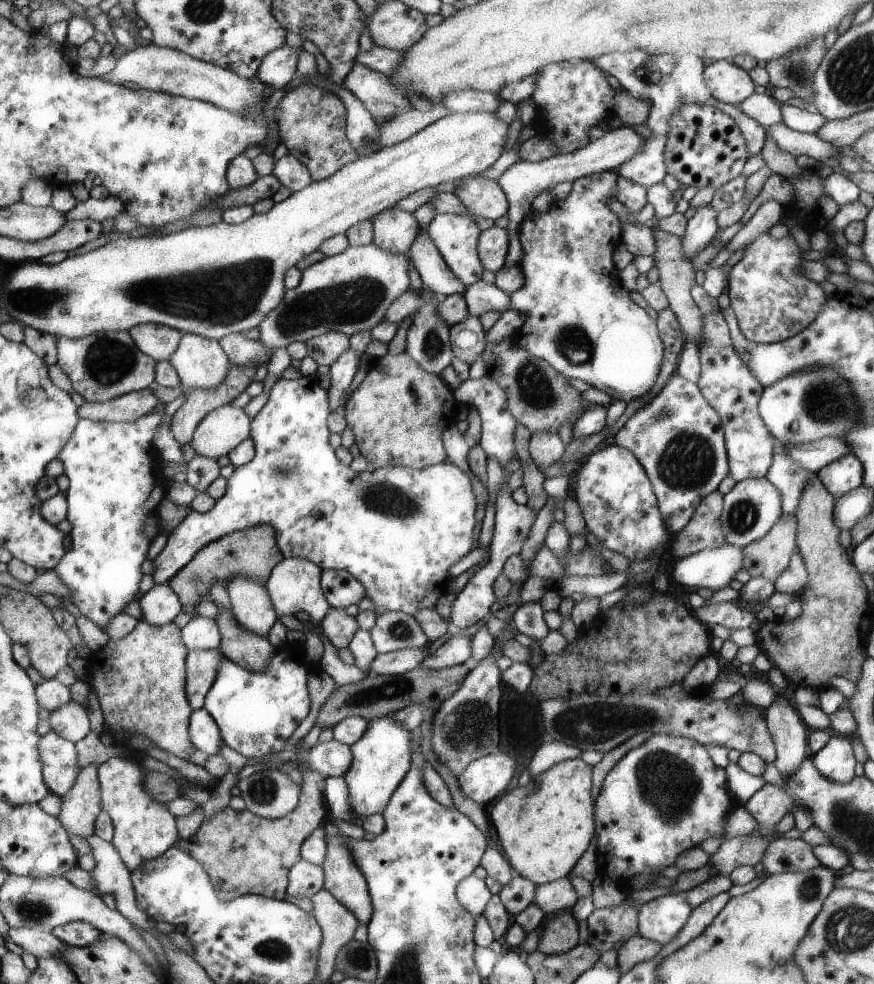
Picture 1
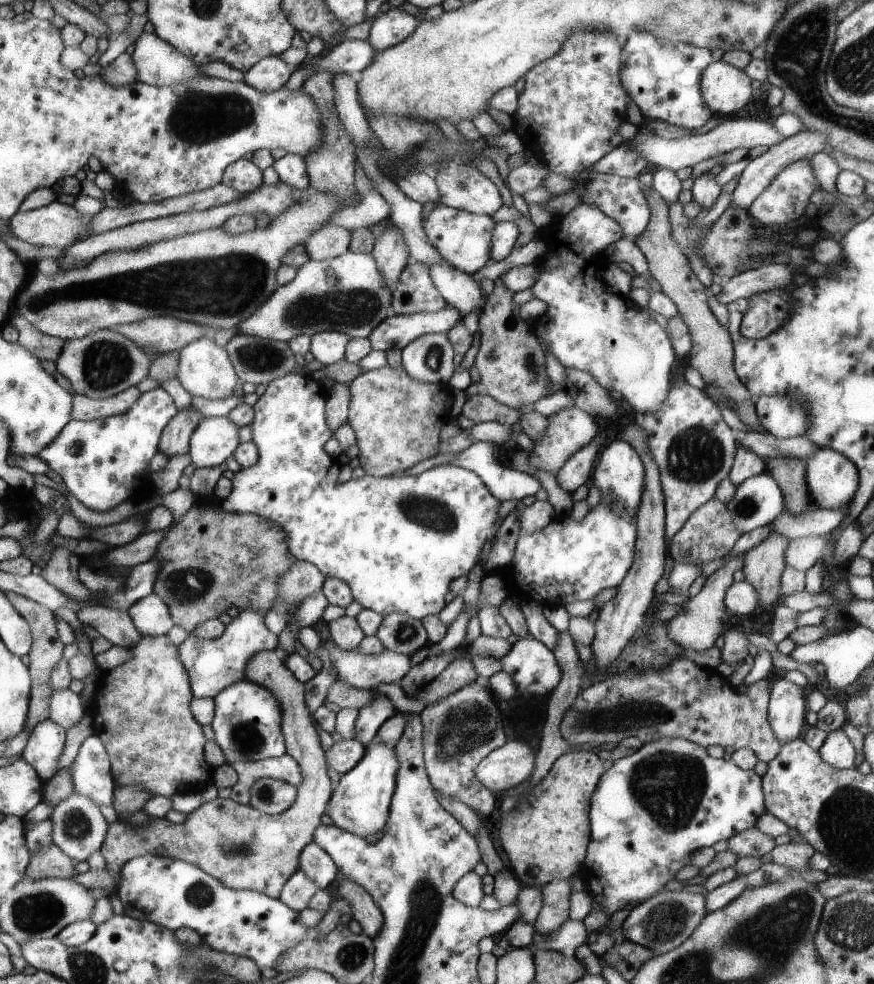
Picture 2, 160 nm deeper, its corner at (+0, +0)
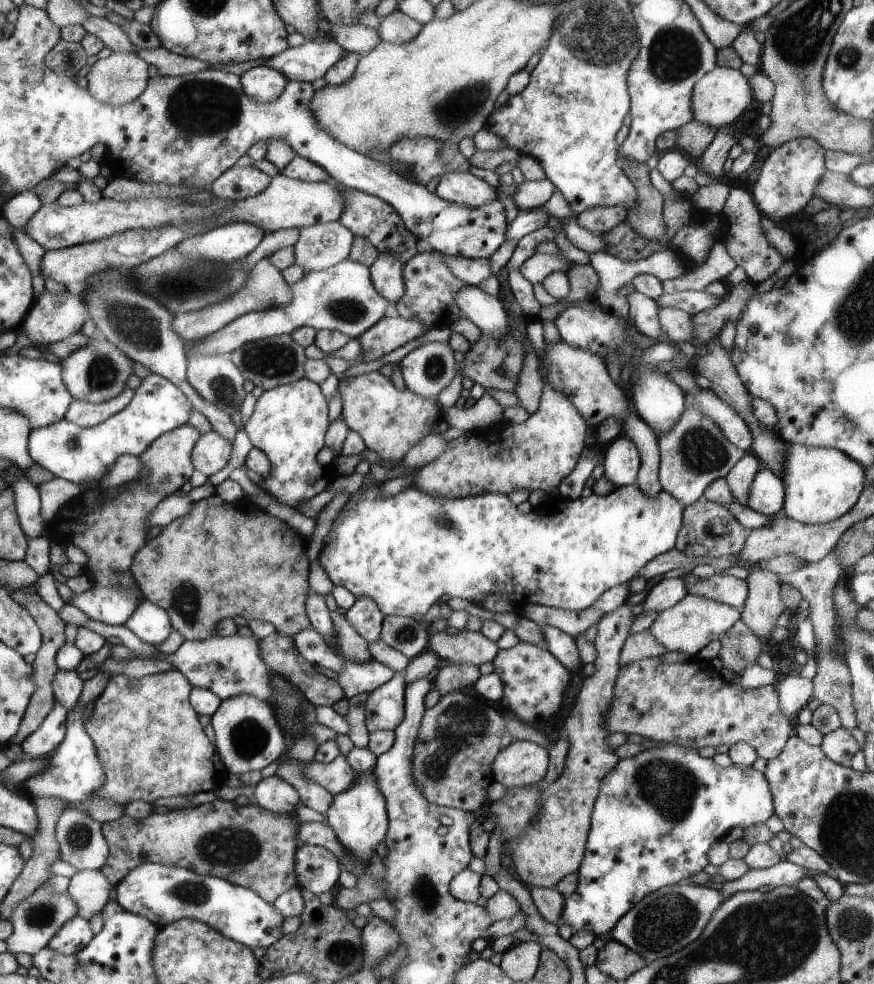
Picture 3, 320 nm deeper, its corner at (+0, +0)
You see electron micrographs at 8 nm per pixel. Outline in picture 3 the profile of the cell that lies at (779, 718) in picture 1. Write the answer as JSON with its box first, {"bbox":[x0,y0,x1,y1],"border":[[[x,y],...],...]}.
{"bbox":[776,676,812,718],"border":[[[787,676],[776,686],[780,710],[789,718],[812,700],[812,679]]]}

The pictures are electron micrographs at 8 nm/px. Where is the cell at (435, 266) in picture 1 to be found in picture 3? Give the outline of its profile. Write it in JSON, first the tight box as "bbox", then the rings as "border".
{"bbox":[454,285,508,343],"border":[[[467,285],[454,296],[456,307],[461,315],[472,322],[481,333],[488,334],[503,343],[508,334],[506,312],[502,302],[478,287]]]}

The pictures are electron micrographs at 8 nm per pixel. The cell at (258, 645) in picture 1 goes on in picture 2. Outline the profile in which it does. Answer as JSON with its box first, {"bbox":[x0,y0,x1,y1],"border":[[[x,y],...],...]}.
{"bbox":[102,650,336,899],"border":[[[263,650],[253,654],[249,658],[249,664],[245,668],[245,676],[251,682],[265,686],[272,690],[281,700],[284,711],[283,730],[288,744],[288,753],[299,761],[304,770],[303,784],[298,787],[298,797],[295,804],[284,813],[268,815],[261,812],[253,805],[242,805],[235,800],[216,797],[209,802],[203,803],[198,809],[186,815],[181,823],[173,823],[165,818],[155,819],[147,829],[134,829],[123,819],[108,823],[108,834],[102,848],[103,856],[106,858],[106,866],[114,871],[120,872],[127,862],[134,858],[154,854],[181,859],[200,866],[207,874],[212,874],[233,890],[251,889],[268,894],[274,899],[279,899],[288,884],[289,879],[300,869],[301,853],[304,848],[315,840],[316,830],[321,826],[321,816],[328,812],[328,804],[336,789],[332,781],[326,751],[321,746],[321,736],[313,724],[313,714],[309,712],[308,699],[305,698],[305,683],[297,680],[297,676],[285,666],[284,658],[278,650]]]}

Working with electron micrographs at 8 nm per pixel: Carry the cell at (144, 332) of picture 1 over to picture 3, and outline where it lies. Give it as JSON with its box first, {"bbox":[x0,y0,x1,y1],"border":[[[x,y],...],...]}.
{"bbox":[173,257,294,342],"border":[[[269,257],[258,262],[250,272],[251,277],[238,290],[236,295],[229,297],[226,301],[206,306],[198,311],[188,313],[177,313],[173,321],[173,328],[187,342],[189,340],[199,341],[207,335],[216,333],[236,318],[253,311],[264,311],[276,306],[289,305],[294,301],[292,284],[283,276],[283,273],[271,262]]]}

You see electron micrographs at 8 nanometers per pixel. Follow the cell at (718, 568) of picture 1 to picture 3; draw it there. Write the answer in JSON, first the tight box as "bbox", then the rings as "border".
{"bbox":[636,577,687,613],"border":[[[681,577],[661,579],[647,589],[647,594],[636,609],[658,613],[671,608],[685,594],[687,594],[687,589]]]}

